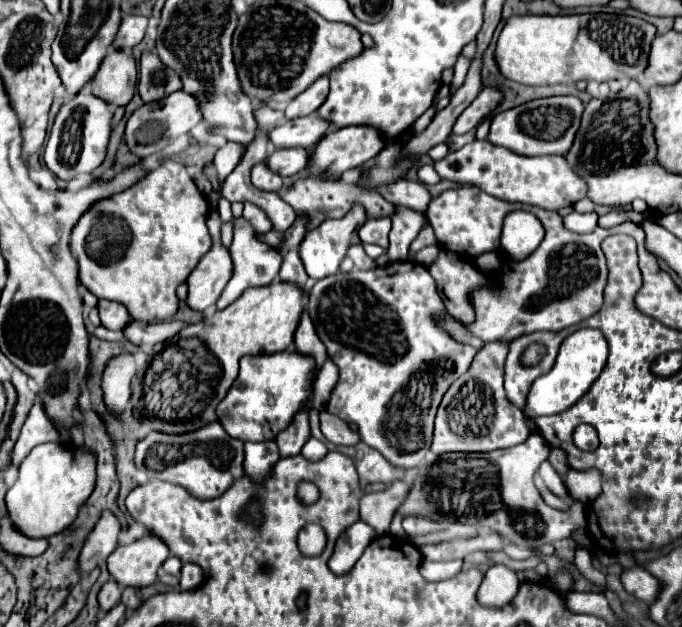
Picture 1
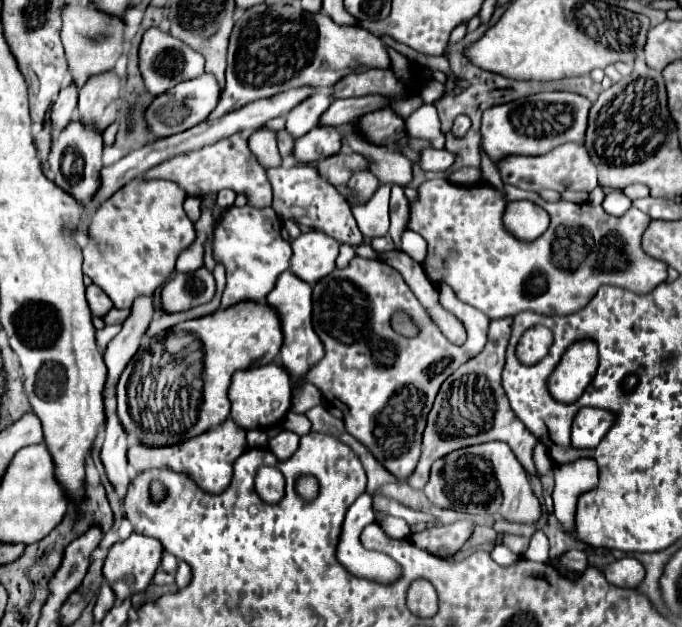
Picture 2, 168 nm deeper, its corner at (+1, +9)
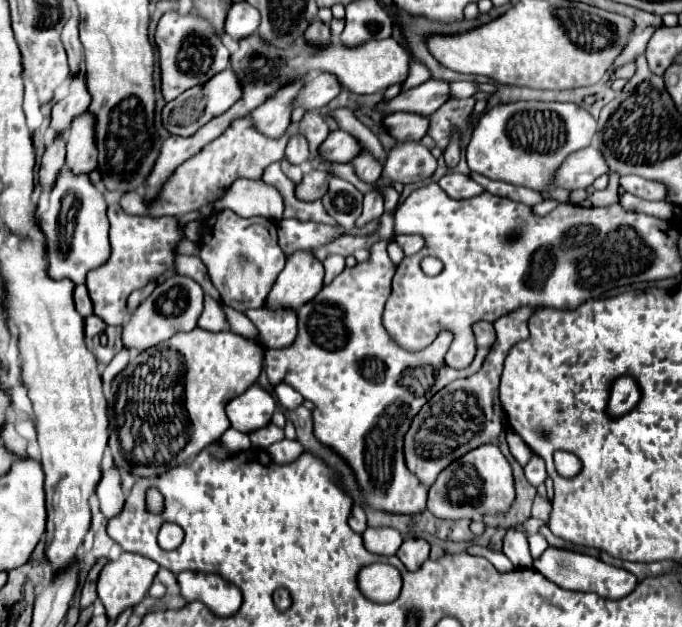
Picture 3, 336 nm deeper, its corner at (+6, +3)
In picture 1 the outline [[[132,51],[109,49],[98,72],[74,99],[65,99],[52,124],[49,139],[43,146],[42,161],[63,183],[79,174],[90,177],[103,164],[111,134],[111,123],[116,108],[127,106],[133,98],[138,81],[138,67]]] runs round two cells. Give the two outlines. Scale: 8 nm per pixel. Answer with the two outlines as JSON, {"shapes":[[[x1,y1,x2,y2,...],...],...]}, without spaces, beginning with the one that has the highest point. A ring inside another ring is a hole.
{"shapes":[[[109,49,90,81,90,94,113,109,126,107,138,81,138,67,133,56,132,51]],[[87,83,74,99,63,100,52,124,49,139,43,146,42,156,42,161,59,182,64,184,63,180,69,182,79,174,88,174,87,177,90,177,97,167,103,164,107,156,114,112,115,109,90,94,90,83]]]}

